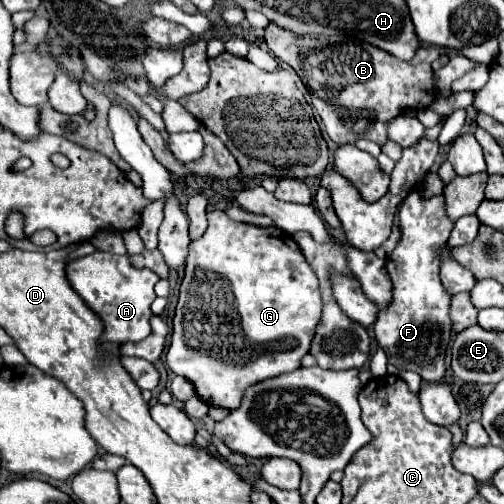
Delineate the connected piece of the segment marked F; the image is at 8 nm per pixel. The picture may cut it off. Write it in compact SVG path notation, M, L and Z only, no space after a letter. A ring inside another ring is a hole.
M411 190L407 198L399 204L397 208L397 218L399 218L399 228L401 228L401 240L387 258L387 272L393 282L393 300L379 312L379 318L373 326L375 338L379 346L385 350L389 364L393 364L399 370L413 370L420 374L425 382L439 382L445 375L445 352L447 344L451 340L451 318L449 318L449 306L451 306L451 296L445 292L441 280L439 280L439 258L435 250L439 250L443 244L447 244L449 234L453 230L453 222L447 220L445 208L443 208L443 196L431 196L423 198L419 190ZM405 358L421 358L421 362L411 362Z

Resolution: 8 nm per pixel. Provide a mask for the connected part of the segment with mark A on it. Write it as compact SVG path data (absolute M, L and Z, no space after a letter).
M93 252L91 256L77 258L67 268L67 278L77 294L89 304L93 312L105 322L103 342L123 344L143 340L149 332L149 318L153 316L151 304L155 300L153 286L159 282L159 276L147 268L131 268L127 256L115 256L109 252Z

